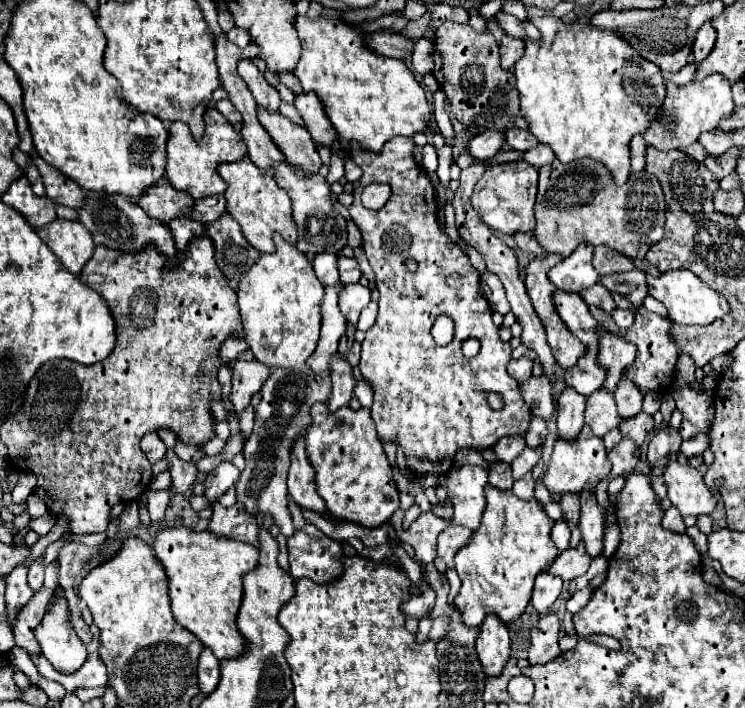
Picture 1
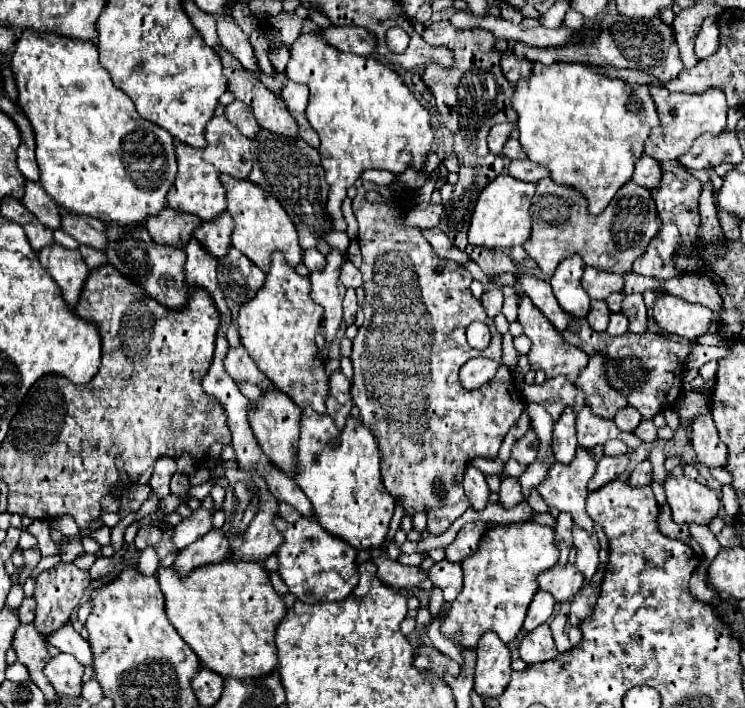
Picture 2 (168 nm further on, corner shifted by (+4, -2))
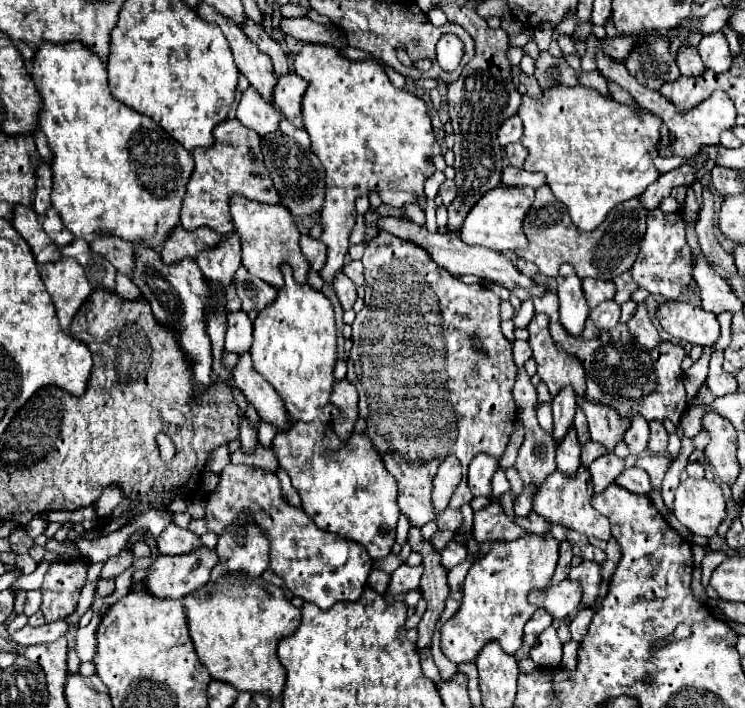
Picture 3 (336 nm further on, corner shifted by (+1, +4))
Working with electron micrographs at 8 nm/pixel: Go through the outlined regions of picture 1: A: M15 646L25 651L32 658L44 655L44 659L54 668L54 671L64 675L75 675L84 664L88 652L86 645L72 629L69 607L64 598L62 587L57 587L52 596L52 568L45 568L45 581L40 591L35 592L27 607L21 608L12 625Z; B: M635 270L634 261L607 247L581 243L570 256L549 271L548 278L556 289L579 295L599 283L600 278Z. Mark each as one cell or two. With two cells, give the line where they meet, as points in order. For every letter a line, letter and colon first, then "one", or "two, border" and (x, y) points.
A: two, border (54, 596), (34, 630), (41, 654)
B: two, border (594, 247), (591, 265), (600, 277)

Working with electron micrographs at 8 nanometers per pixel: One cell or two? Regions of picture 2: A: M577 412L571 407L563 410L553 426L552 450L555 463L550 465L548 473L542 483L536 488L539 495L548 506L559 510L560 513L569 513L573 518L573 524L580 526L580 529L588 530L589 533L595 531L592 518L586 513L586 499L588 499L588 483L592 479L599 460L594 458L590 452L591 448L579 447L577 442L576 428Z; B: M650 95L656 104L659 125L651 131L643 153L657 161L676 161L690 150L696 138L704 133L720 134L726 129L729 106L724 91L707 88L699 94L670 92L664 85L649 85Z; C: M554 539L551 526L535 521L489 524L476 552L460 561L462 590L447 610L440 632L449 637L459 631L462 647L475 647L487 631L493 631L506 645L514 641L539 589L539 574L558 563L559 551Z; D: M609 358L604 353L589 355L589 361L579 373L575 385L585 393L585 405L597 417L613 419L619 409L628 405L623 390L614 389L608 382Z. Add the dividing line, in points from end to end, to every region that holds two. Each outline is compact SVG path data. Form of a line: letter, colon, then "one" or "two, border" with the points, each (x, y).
A: two, border (578, 446), (575, 449), (574, 457), (568, 463), (555, 463)
B: one
C: one
D: one

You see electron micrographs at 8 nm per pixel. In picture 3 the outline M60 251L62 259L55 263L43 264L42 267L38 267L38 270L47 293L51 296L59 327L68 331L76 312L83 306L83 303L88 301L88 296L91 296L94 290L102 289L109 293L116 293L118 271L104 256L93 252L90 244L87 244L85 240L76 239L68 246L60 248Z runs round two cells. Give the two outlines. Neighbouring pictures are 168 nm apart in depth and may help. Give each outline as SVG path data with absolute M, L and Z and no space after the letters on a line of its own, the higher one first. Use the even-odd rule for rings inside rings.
M76 239L68 246L60 248L60 251L62 257L75 259L81 264L92 289L102 289L109 293L116 293L117 269L104 256L93 252L90 244L87 244L85 240Z
M62 257L55 263L43 264L38 270L51 296L59 327L68 331L76 312L88 301L94 289L75 259Z

